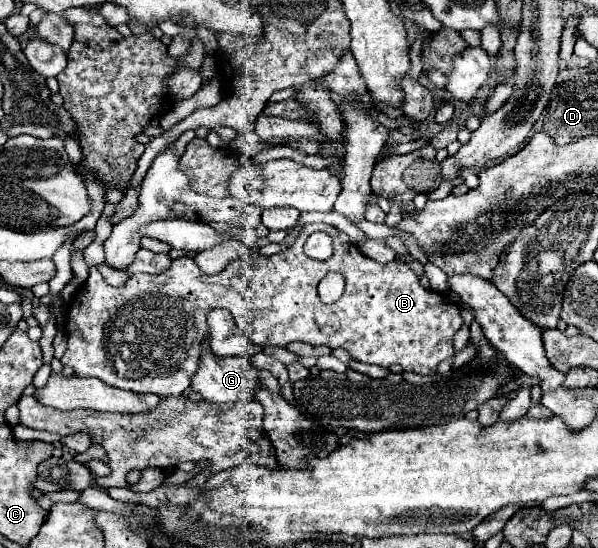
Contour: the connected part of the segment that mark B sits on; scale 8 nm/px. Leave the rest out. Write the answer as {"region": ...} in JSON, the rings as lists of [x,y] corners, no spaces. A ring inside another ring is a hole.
{"region":[[[309,223],[285,253],[271,257],[252,254],[243,259],[235,259],[217,275],[203,275],[193,259],[181,257],[175,259],[171,267],[159,275],[137,273],[131,275],[123,287],[111,287],[105,283],[99,269],[89,265],[89,279],[77,291],[65,313],[65,331],[69,341],[61,363],[69,365],[77,377],[97,377],[117,389],[177,397],[189,387],[191,377],[199,367],[203,343],[211,335],[207,313],[215,307],[227,309],[235,317],[239,329],[257,347],[287,347],[291,341],[303,341],[315,347],[327,345],[331,349],[343,347],[355,361],[381,367],[397,363],[403,367],[403,371],[421,375],[433,375],[437,371],[437,365],[453,355],[453,335],[463,325],[459,307],[445,295],[423,289],[417,275],[407,267],[407,263],[395,259],[387,265],[381,265],[365,257],[353,243],[343,243],[335,227],[325,223]],[[315,231],[325,231],[333,239],[333,255],[327,261],[315,261],[304,252],[307,237]],[[263,261],[269,263],[269,269],[259,269],[259,263]],[[329,271],[341,271],[347,281],[343,297],[333,305],[321,303],[317,295],[317,283]]]}

